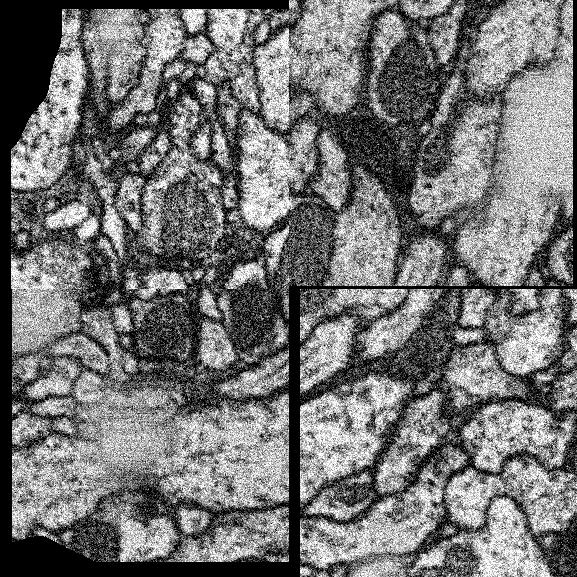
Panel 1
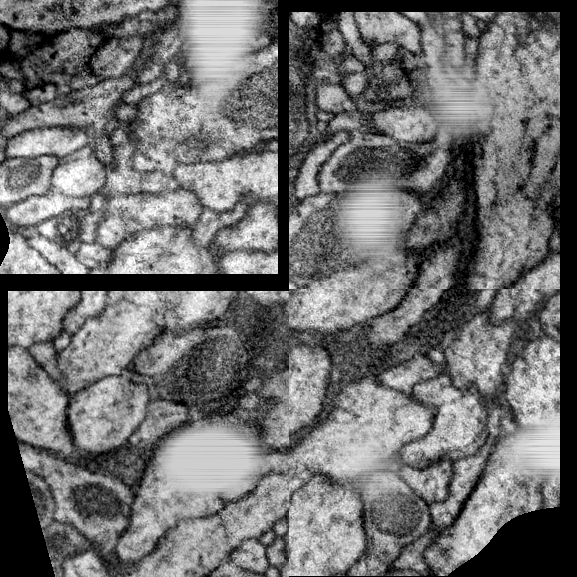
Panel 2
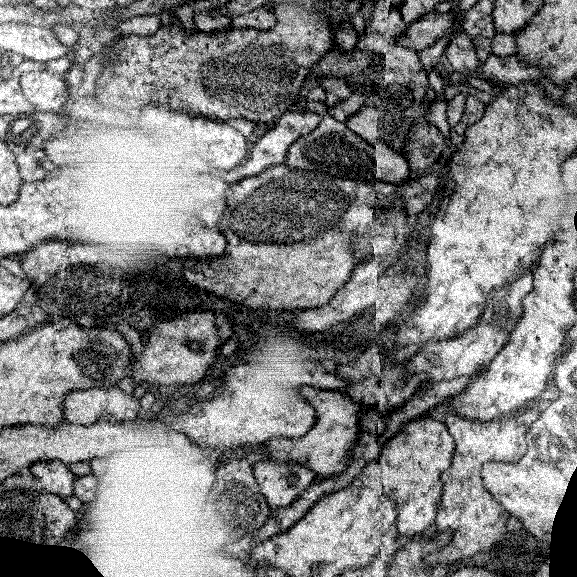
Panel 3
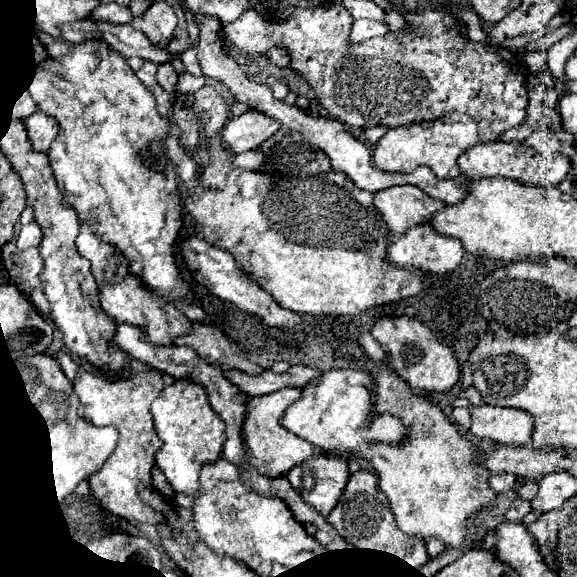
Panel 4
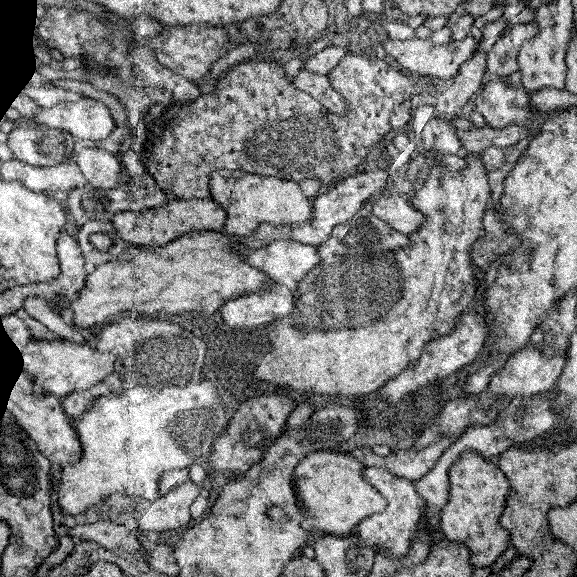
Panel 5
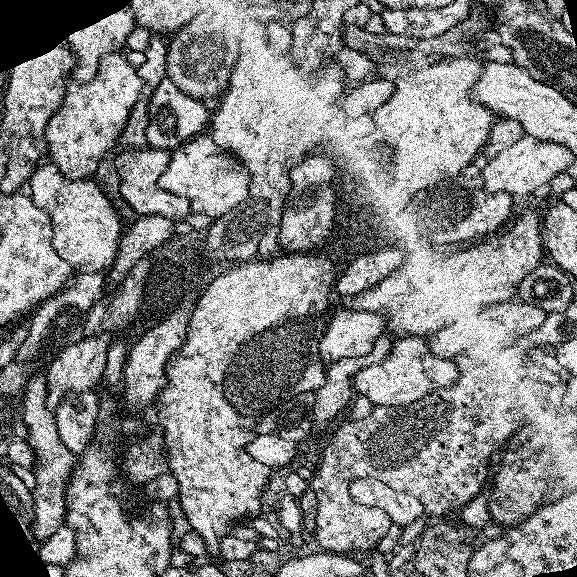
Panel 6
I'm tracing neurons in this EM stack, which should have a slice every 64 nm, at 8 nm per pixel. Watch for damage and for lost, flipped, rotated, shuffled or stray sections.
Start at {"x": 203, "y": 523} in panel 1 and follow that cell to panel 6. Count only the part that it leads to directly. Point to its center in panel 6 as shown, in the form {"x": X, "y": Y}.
{"x": 61, "y": 547}

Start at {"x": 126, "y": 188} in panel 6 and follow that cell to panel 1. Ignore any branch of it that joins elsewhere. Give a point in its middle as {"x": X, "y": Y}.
{"x": 535, "y": 339}

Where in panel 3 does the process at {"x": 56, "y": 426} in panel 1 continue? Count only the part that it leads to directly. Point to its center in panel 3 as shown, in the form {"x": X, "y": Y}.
{"x": 503, "y": 45}

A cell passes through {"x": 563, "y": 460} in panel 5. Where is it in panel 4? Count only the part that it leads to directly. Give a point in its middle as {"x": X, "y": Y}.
{"x": 125, "y": 402}

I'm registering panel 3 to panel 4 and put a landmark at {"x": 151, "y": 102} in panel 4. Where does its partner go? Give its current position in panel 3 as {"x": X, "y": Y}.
{"x": 469, "y": 135}

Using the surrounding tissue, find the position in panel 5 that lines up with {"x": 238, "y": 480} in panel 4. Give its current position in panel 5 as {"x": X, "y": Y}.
{"x": 422, "y": 563}

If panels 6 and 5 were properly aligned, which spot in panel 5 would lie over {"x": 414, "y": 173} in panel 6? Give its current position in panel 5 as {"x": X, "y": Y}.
{"x": 179, "y": 401}

